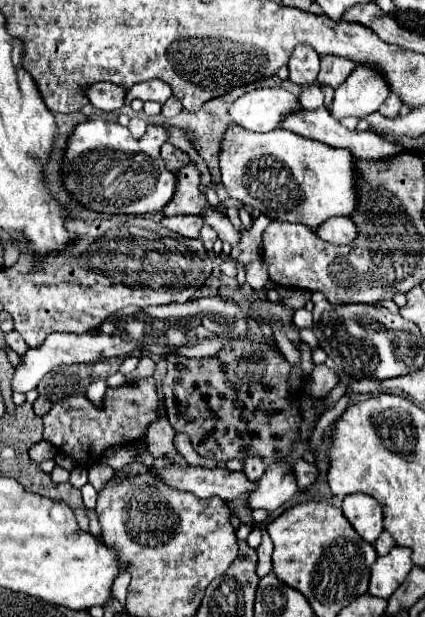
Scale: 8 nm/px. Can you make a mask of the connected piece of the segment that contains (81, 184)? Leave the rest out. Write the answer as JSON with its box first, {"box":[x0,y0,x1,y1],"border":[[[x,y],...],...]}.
{"box":[65,121,177,213],"border":[[[109,121],[79,123],[69,137],[65,155],[65,187],[83,207],[105,213],[157,213],[175,193],[177,173],[169,173],[159,155],[169,131],[149,125],[141,139],[133,139],[129,129]]]}

